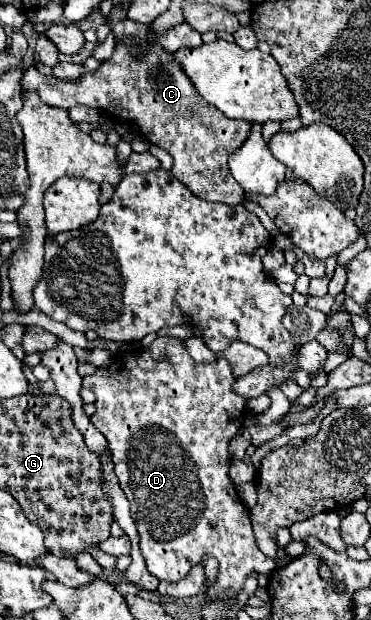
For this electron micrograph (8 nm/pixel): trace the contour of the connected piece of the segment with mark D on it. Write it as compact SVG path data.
M157 337L149 347L117 355L109 367L99 367L93 375L83 377L83 387L97 397L97 411L91 415L91 421L107 437L115 475L131 503L131 517L137 523L147 571L161 581L175 583L191 567L203 563L203 557L215 557L219 561L217 581L208 589L213 599L223 599L229 594L238 596L253 571L271 573L275 569L275 561L267 559L255 545L249 511L237 497L227 473L231 463L227 451L229 439L243 429L247 417L247 397L233 391L235 381L227 359L195 363L187 353L185 341L179 337Z

